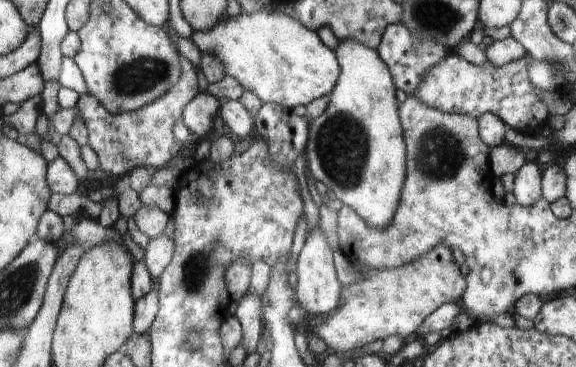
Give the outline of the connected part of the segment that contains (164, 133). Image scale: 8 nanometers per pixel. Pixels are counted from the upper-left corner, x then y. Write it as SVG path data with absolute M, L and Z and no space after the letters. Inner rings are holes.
M186 57L182 59L182 72L179 82L172 87L170 92L163 94L150 105L143 106L142 109L134 112L120 113L113 115L100 102L95 95L84 93L79 95L78 102L72 108L58 108L50 119L50 124L54 128L52 136L60 138L71 133L71 128L76 120L82 120L87 128L87 139L92 150L99 160L99 167L114 174L114 176L124 177L124 174L134 172L139 167L164 168L172 160L172 144L174 144L174 134L172 128L178 121L182 121L183 110L196 96L198 96L198 75L200 70L192 65Z

